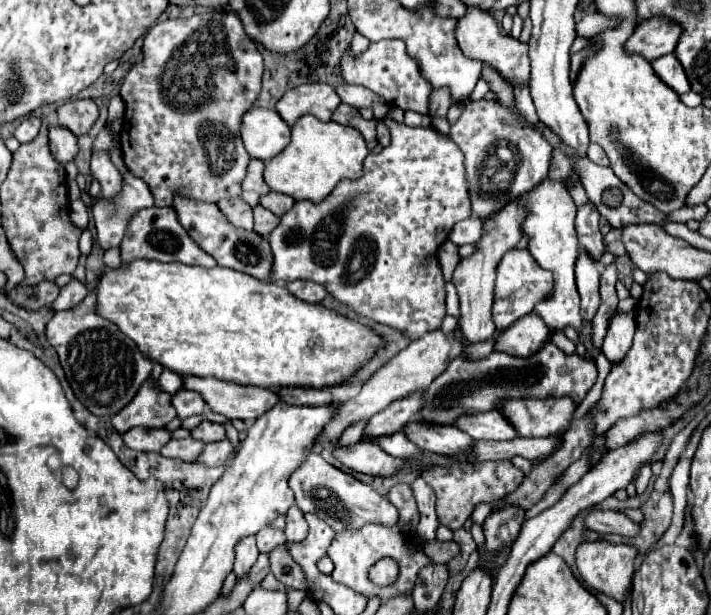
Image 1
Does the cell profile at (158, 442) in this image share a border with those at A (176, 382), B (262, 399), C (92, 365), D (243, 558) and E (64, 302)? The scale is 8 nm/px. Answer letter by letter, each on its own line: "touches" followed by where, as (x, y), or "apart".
A: apart
B: apart
C: apart
D: apart
E: apart

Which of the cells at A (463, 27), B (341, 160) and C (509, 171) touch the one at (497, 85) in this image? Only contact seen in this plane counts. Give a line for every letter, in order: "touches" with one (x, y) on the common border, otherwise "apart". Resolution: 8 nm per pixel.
A: touches (500, 73)
B: apart
C: touches (508, 105)

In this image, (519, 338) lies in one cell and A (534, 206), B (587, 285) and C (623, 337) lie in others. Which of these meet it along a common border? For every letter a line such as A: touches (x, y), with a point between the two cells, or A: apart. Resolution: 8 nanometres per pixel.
A: touches (542, 321)
B: apart
C: apart

